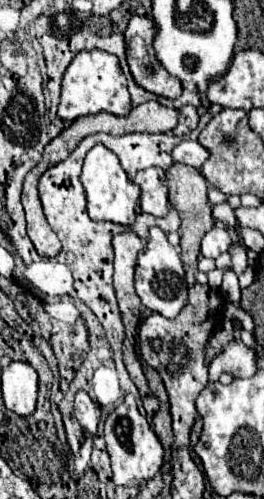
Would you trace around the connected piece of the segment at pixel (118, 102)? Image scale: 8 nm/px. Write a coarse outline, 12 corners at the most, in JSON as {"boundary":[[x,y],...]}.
{"boundary":[[82,50],[62,80],[66,122],[126,116],[130,94],[114,54]]}

